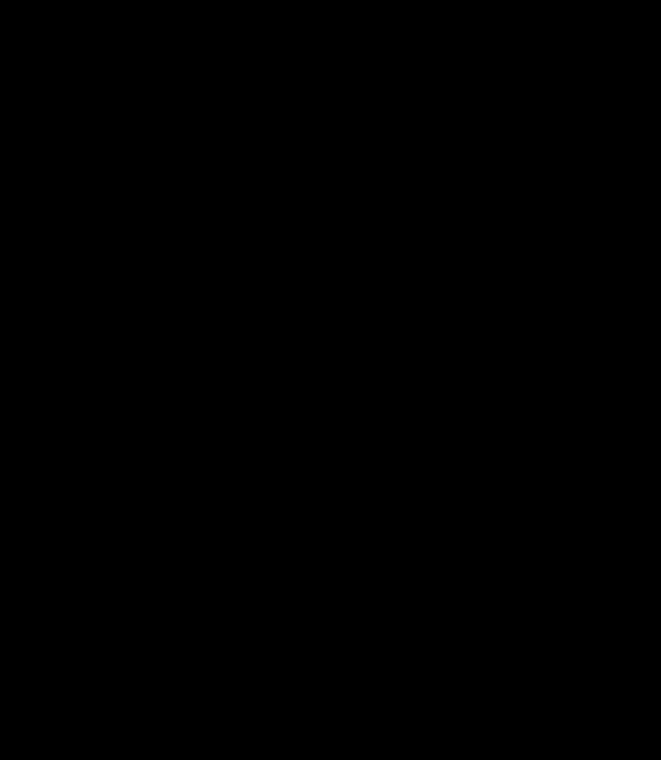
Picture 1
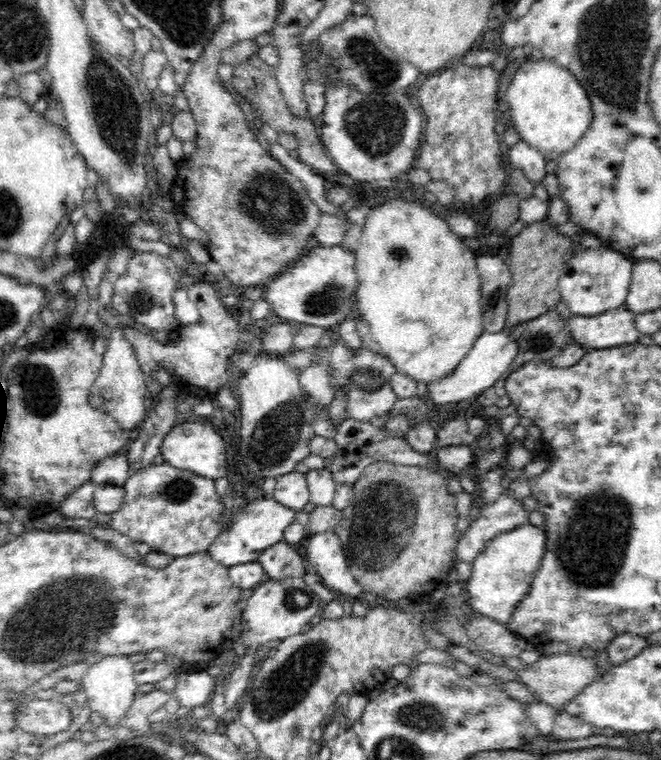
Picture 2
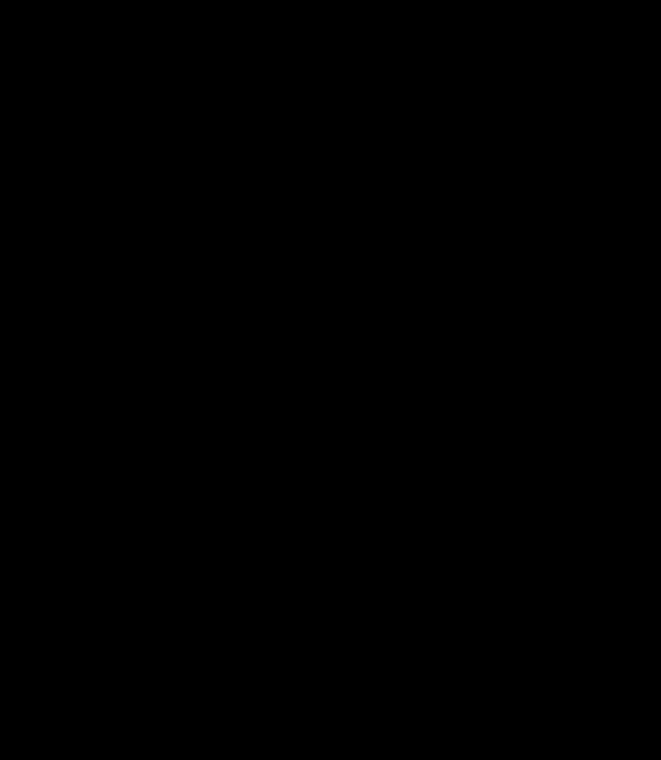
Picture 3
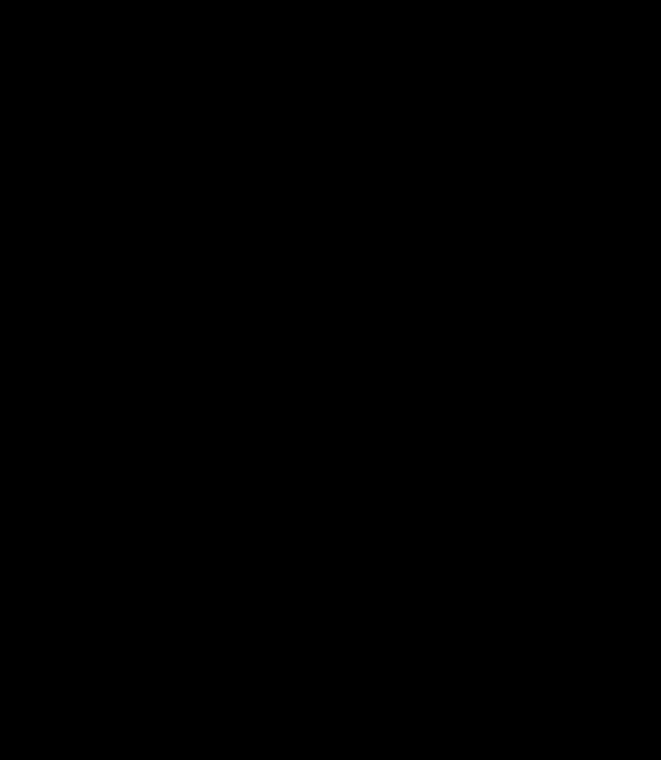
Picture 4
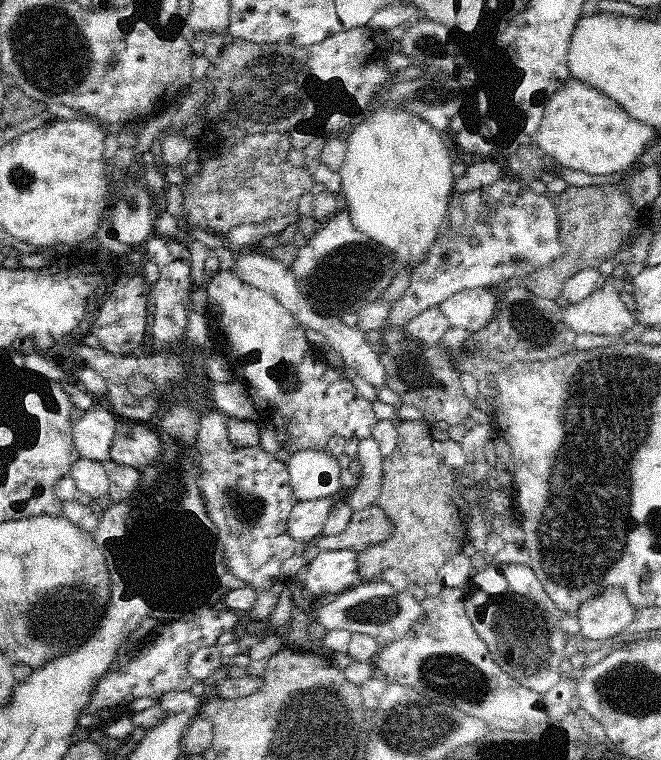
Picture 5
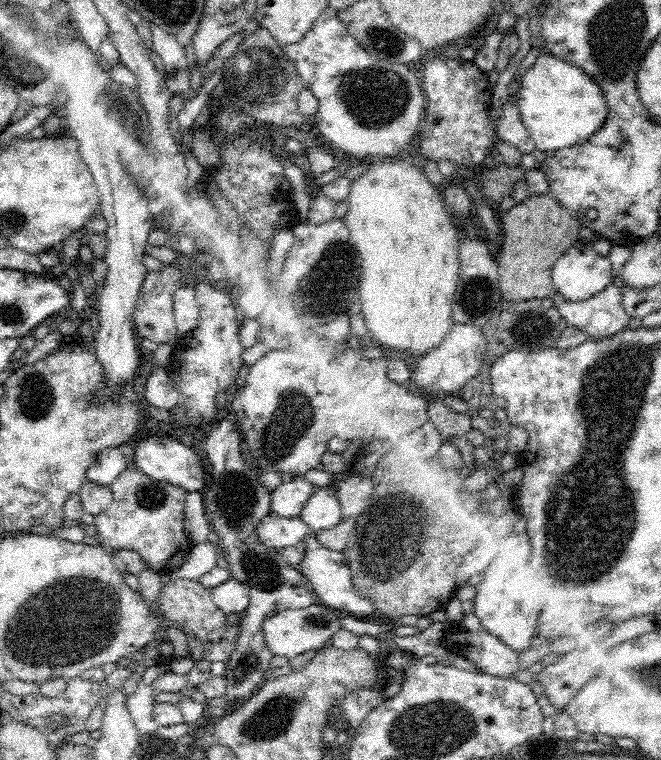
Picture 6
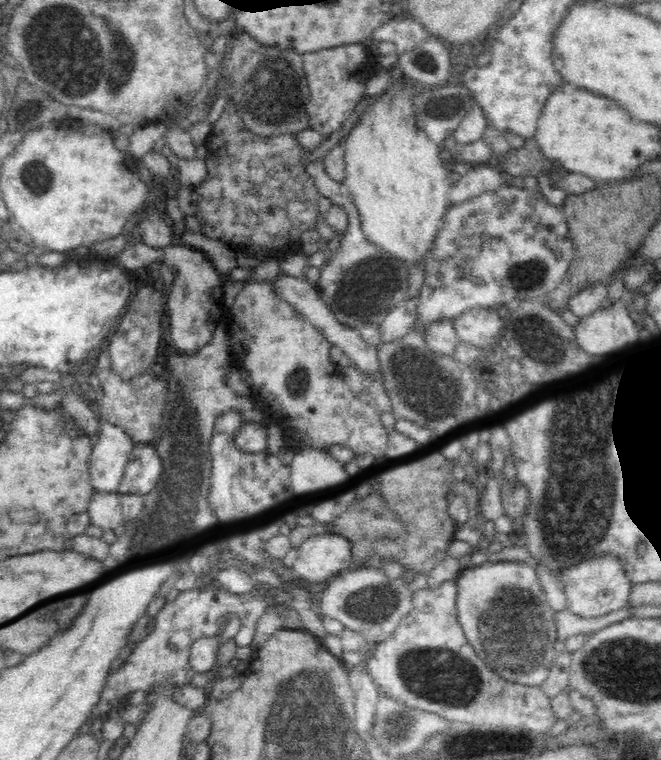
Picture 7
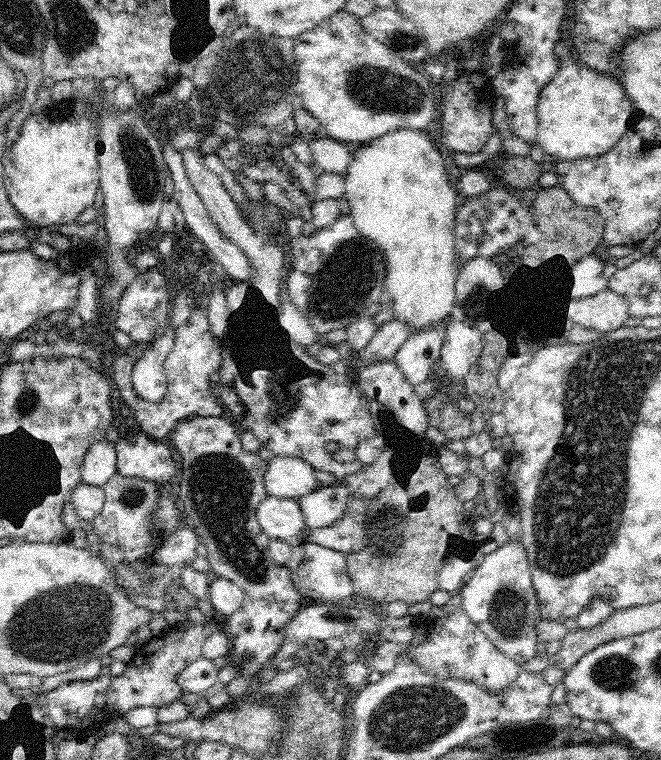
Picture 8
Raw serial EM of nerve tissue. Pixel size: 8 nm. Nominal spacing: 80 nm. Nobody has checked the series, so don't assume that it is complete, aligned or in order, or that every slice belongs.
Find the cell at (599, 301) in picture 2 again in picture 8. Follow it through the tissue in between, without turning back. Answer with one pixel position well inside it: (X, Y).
(586, 278)

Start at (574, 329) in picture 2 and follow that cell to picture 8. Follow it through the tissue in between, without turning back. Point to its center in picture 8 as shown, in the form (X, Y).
(607, 312)

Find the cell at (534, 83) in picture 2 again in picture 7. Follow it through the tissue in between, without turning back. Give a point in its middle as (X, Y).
(588, 135)

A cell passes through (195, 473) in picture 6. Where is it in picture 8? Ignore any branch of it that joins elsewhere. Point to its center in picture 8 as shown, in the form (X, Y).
(136, 456)

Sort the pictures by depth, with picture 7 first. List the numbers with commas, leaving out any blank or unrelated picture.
7, 5, 8, 6, 2

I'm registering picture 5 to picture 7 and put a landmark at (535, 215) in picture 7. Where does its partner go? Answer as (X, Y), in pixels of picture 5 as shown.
(534, 207)

